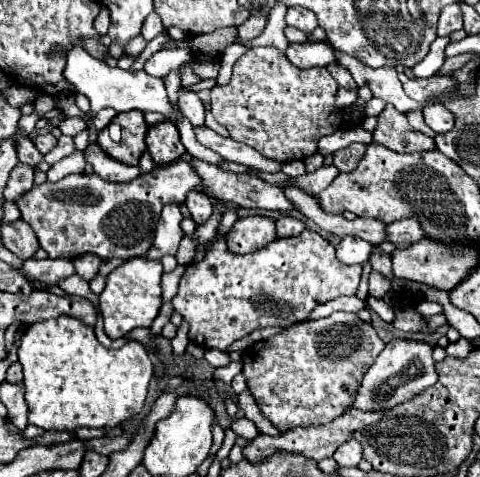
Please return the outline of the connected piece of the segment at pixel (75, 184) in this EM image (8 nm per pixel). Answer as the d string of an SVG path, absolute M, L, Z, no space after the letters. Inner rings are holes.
M176 160L172 164L156 166L152 172L140 174L130 182L118 182L118 184L106 182L96 174L70 174L56 184L44 182L42 186L32 186L32 190L28 190L16 204L22 214L22 220L30 224L30 228L36 232L40 248L46 250L50 258L60 258L60 256L74 258L74 256L92 252L102 260L110 260L110 258L128 260L134 256L144 256L150 250L164 204L170 204L170 202L182 204L186 200L186 194L192 190L192 186L202 190L198 174L194 174L194 168L188 162Z

